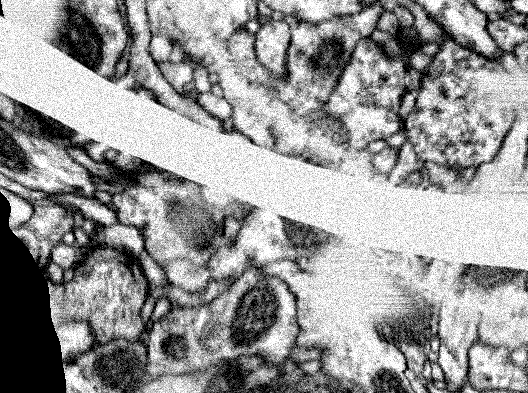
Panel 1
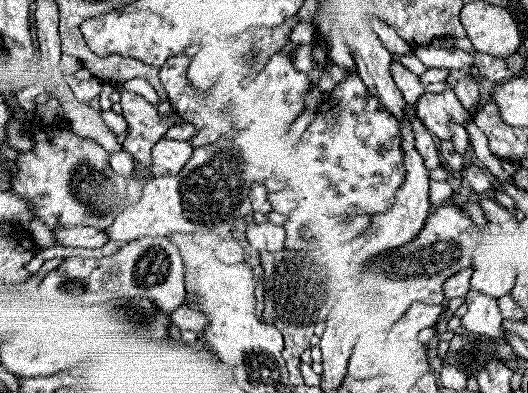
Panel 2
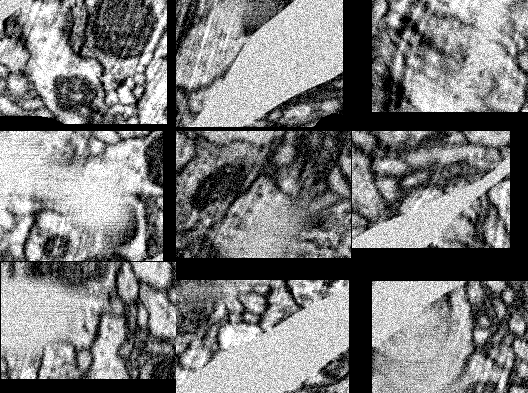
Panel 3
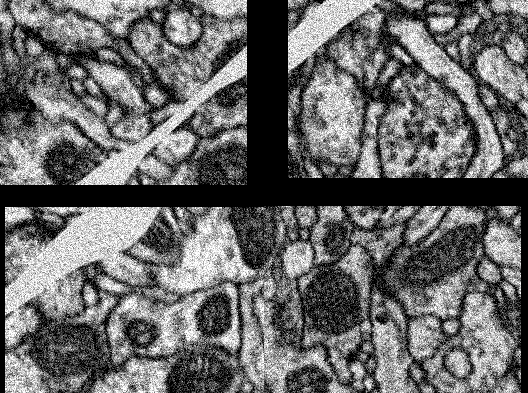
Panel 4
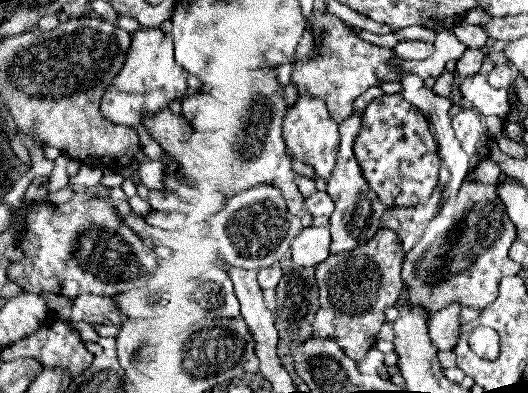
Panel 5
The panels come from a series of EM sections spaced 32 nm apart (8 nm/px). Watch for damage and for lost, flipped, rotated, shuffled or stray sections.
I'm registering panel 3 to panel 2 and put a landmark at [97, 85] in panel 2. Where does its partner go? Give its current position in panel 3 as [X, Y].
[436, 53]

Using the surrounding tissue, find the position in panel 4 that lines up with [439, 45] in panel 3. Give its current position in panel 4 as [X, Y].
[60, 45]

